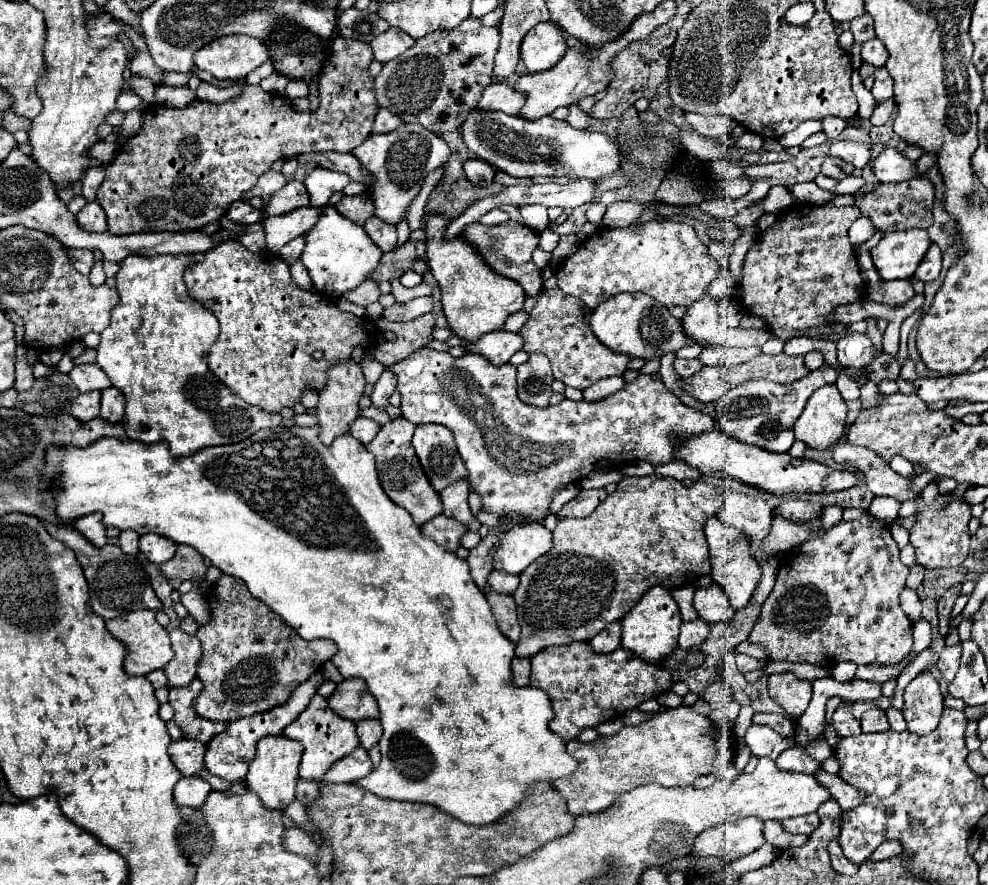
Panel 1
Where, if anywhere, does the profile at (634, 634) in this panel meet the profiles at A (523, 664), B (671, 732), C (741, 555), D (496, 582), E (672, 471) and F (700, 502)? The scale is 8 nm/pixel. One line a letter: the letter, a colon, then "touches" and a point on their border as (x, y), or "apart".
A: apart
B: apart
C: apart
D: apart
E: apart
F: touches (644, 594)

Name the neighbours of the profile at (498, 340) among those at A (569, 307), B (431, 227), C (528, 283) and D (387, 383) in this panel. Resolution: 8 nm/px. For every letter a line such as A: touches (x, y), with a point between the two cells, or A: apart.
A: touches (522, 340)
B: touches (479, 337)
C: apart
D: apart

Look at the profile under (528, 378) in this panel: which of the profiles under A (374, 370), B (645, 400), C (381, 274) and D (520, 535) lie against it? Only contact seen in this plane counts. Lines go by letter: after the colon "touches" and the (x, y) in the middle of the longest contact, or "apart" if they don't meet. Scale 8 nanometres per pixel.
A: apart
B: touches (520, 398)
C: apart
D: apart

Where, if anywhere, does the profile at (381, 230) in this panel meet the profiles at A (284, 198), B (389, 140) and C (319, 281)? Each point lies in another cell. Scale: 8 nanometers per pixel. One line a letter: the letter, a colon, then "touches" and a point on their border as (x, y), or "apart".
A: apart
B: touches (384, 221)
C: touches (372, 240)

